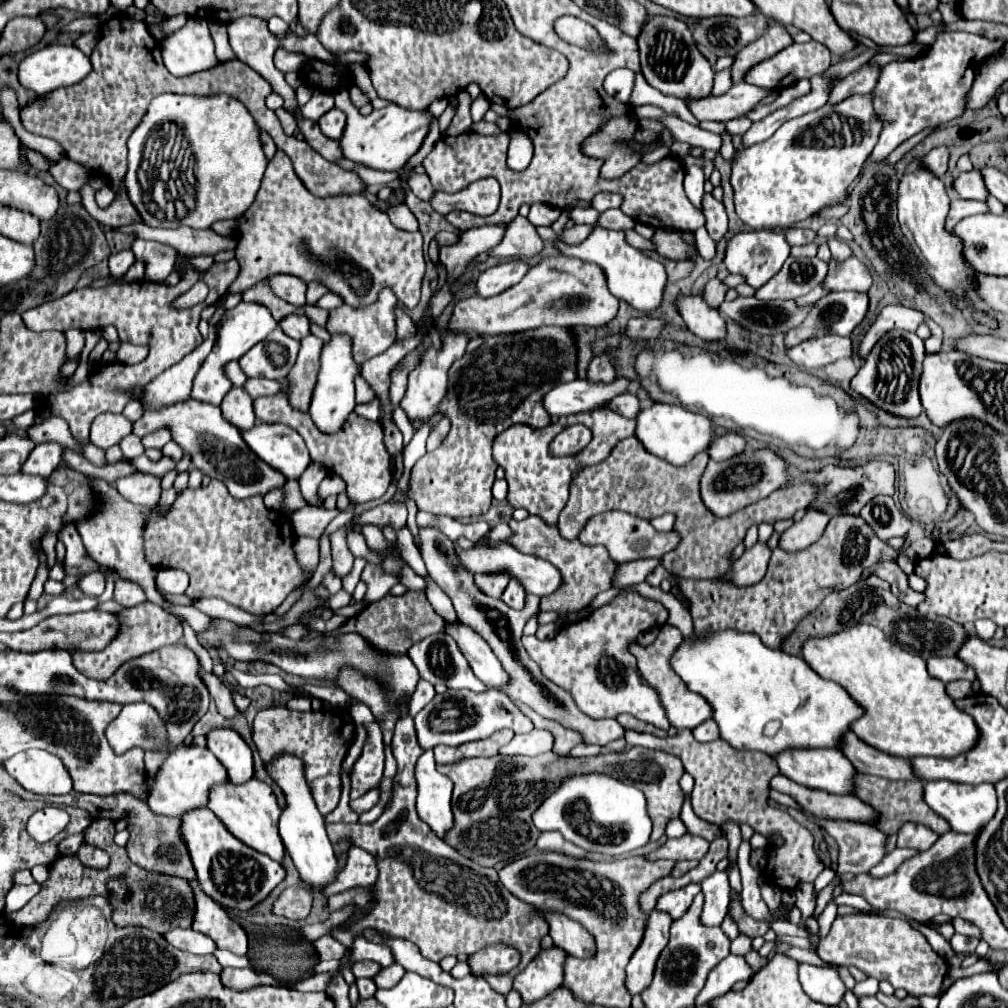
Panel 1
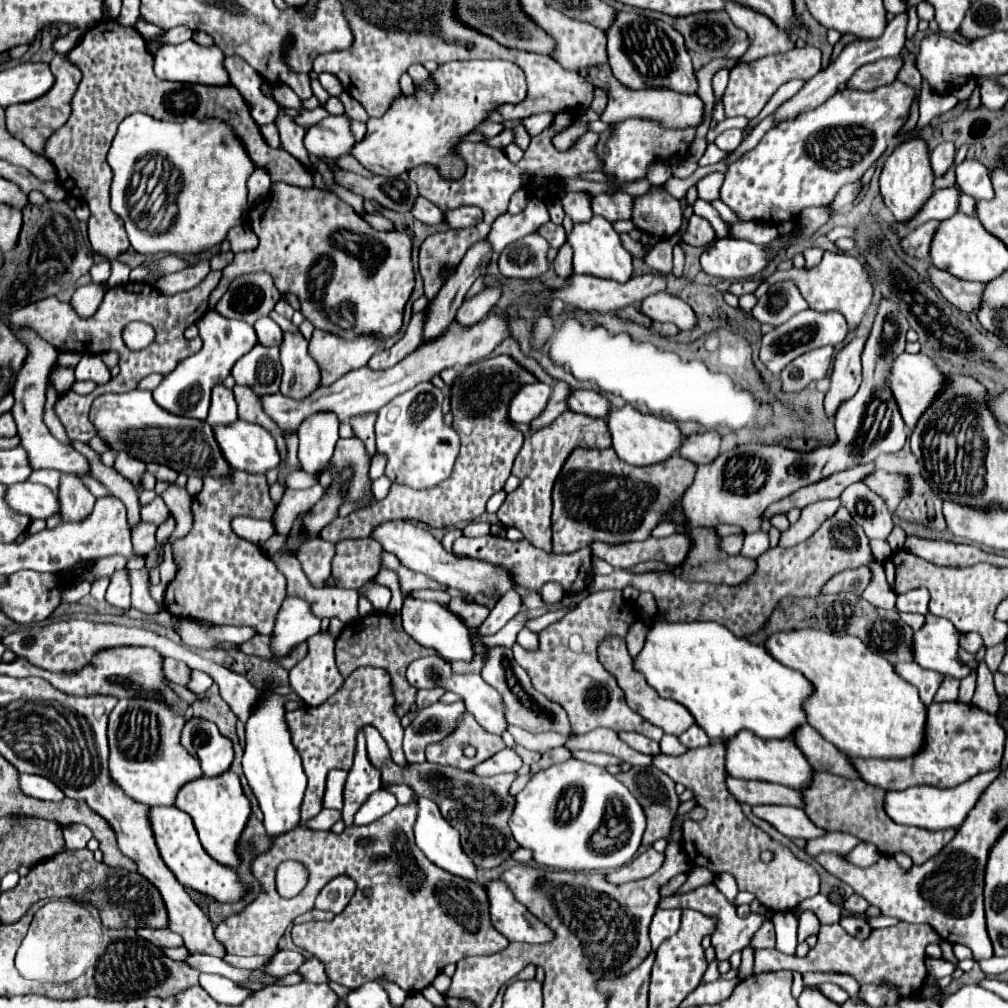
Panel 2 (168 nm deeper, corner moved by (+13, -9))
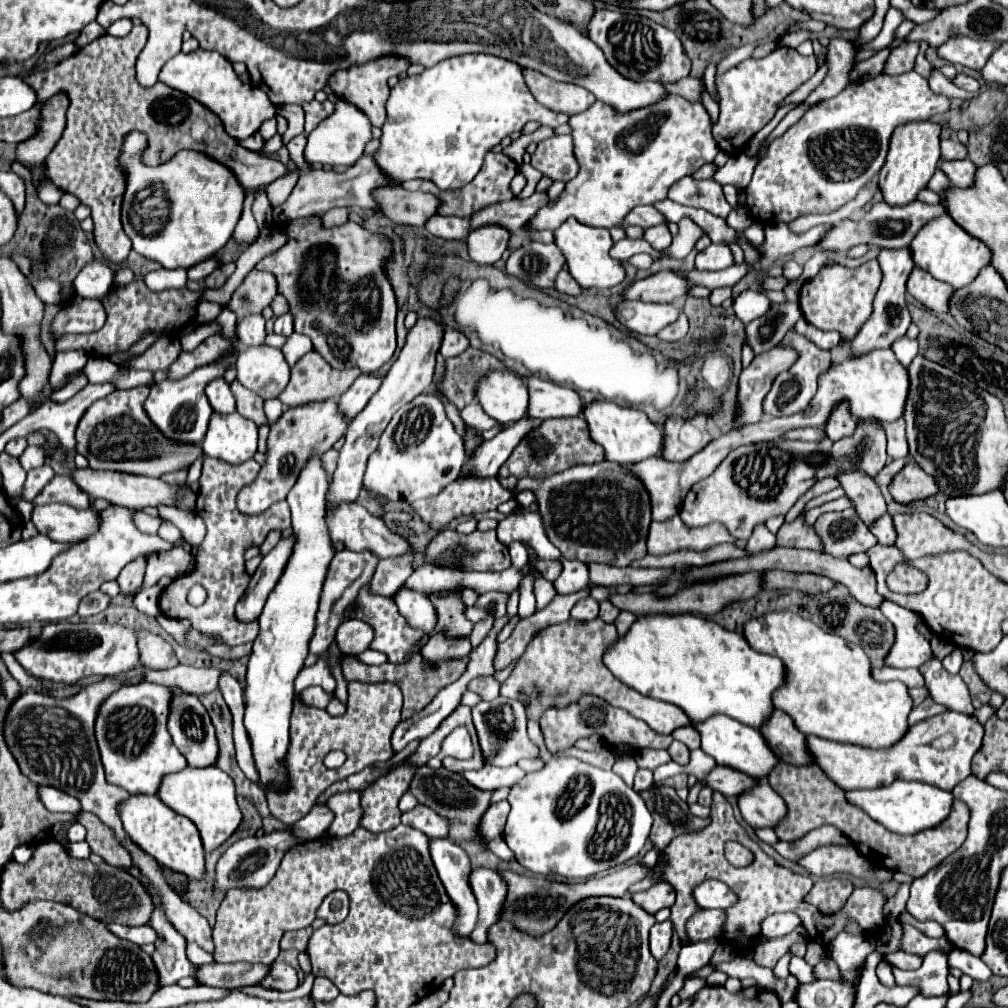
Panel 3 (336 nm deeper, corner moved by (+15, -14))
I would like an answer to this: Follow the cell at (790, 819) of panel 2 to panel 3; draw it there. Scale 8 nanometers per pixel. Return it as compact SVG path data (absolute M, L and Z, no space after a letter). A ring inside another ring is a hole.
M761 778L759 784L739 796L739 810L753 828L775 828L787 814L787 804L783 798Z

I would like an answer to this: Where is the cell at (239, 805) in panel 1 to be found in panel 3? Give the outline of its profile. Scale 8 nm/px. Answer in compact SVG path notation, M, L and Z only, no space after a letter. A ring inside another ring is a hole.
M187 766L185 770L177 774L169 774L163 778L159 786L159 798L177 814L189 818L203 840L205 852L215 850L221 846L241 824L241 810L237 806L237 794L235 794L235 782L233 778L219 770L217 766L211 768L191 768Z

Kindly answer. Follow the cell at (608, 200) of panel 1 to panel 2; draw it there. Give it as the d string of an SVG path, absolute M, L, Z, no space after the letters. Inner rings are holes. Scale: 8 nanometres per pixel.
M603 193L593 199L593 213L605 217L607 221L621 221L621 219L631 219L633 211L633 197L627 193Z

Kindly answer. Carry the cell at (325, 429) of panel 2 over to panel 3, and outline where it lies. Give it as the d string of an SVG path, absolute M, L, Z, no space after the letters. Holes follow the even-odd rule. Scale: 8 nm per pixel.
M321 456L309 460L295 488L289 492L287 502L293 516L293 534L297 538L293 556L285 566L283 576L267 598L267 604L259 616L259 636L253 642L253 652L247 668L245 684L245 728L251 740L253 762L259 772L259 784L263 792L287 792L289 770L285 768L285 756L289 752L289 718L293 710L295 690L293 680L303 668L309 654L309 640L313 638L315 614L321 594L321 584L327 574L327 566L335 556L327 524L325 524L325 492L329 488L329 474L323 468Z

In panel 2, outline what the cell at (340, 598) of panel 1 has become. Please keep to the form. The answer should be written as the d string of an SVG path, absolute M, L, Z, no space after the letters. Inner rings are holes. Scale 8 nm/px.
M329 631L317 633L307 641L309 655L289 671L291 689L307 703L321 705L343 687L343 677L333 659L333 645Z

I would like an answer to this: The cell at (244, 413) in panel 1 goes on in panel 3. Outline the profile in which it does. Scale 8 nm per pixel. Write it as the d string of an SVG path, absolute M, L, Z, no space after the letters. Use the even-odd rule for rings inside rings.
M223 378L209 382L205 388L205 394L207 394L207 398L209 398L209 402L217 414L235 412L235 398L229 390L229 384Z

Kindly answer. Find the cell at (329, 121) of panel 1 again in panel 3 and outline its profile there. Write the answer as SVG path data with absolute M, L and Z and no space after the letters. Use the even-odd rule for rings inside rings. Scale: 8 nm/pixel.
M339 100L335 104L335 112L325 118L309 136L305 146L305 158L311 164L329 164L329 166L353 166L359 156L363 154L365 142L371 140L371 122L369 118L355 108L353 104L347 104L345 100Z

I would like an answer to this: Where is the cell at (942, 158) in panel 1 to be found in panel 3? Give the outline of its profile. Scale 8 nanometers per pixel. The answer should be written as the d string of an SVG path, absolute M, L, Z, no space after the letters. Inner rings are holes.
M941 140L941 160L961 160L967 156L967 148L953 140Z

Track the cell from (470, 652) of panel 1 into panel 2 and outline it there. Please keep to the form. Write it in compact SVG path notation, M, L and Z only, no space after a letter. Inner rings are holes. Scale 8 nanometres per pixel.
M405 595L401 619L403 619L403 631L409 637L413 637L417 643L421 643L423 647L437 649L449 661L471 659L471 641L469 641L467 627L463 627L463 623L451 611L447 611L443 605L439 605L435 601L423 601L423 599Z

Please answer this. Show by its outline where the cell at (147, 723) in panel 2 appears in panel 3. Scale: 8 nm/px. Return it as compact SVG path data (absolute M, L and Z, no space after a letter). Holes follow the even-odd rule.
M145 680L141 684L123 686L101 704L95 734L109 784L125 788L131 796L155 796L167 774L187 768L185 756L175 748L167 730L171 702L173 692L169 688Z

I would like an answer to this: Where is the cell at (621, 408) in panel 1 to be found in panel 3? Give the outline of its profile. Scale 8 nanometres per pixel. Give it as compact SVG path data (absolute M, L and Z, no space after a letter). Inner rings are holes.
M529 376L527 386L531 398L527 416L547 420L547 418L569 418L583 414L585 404L573 388L559 386L539 376Z

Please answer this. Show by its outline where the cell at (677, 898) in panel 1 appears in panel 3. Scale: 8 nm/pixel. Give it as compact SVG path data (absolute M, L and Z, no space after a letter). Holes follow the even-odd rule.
M671 920L657 922L657 924L651 928L649 944L651 944L651 954L653 954L657 960L661 960L661 958L663 958L663 954L669 950L669 944L671 944L671 934L673 934Z

